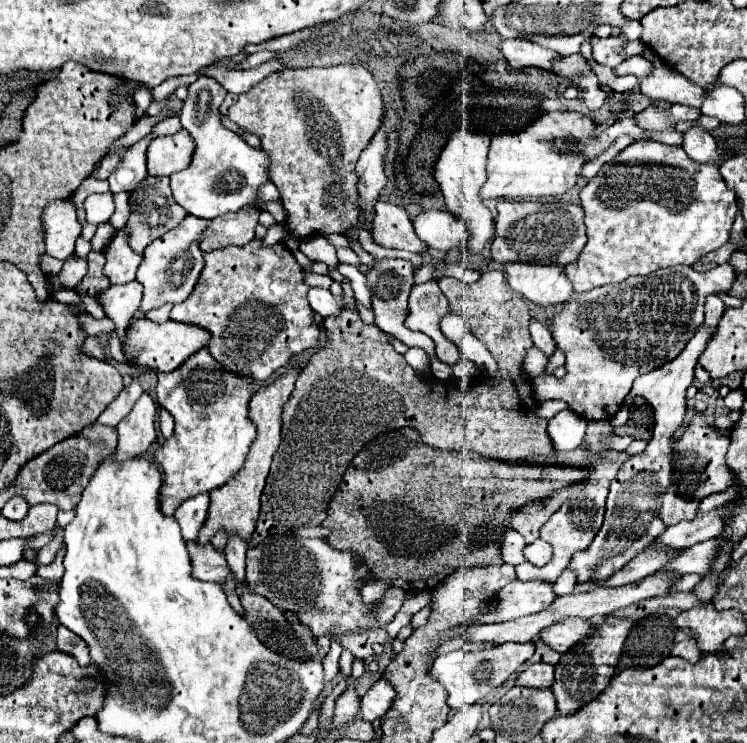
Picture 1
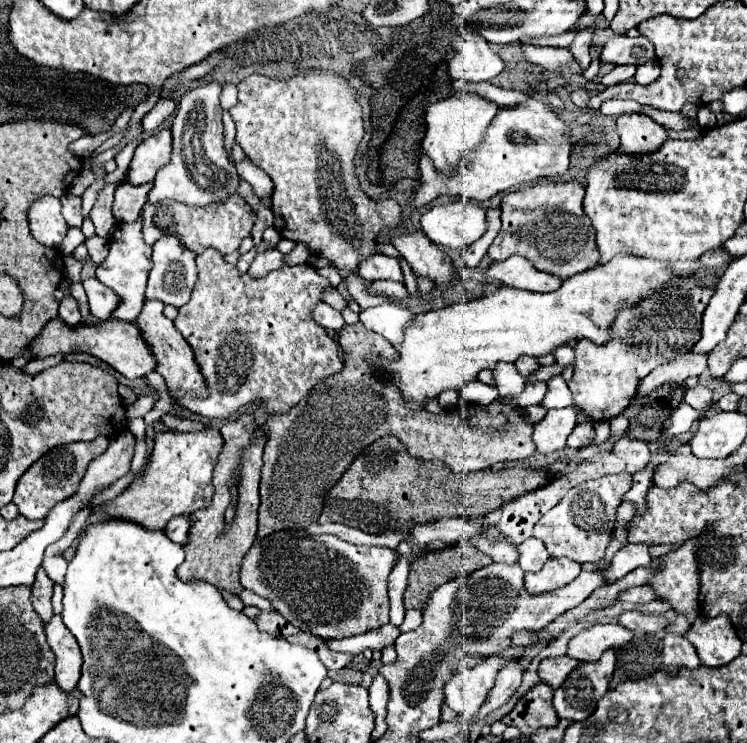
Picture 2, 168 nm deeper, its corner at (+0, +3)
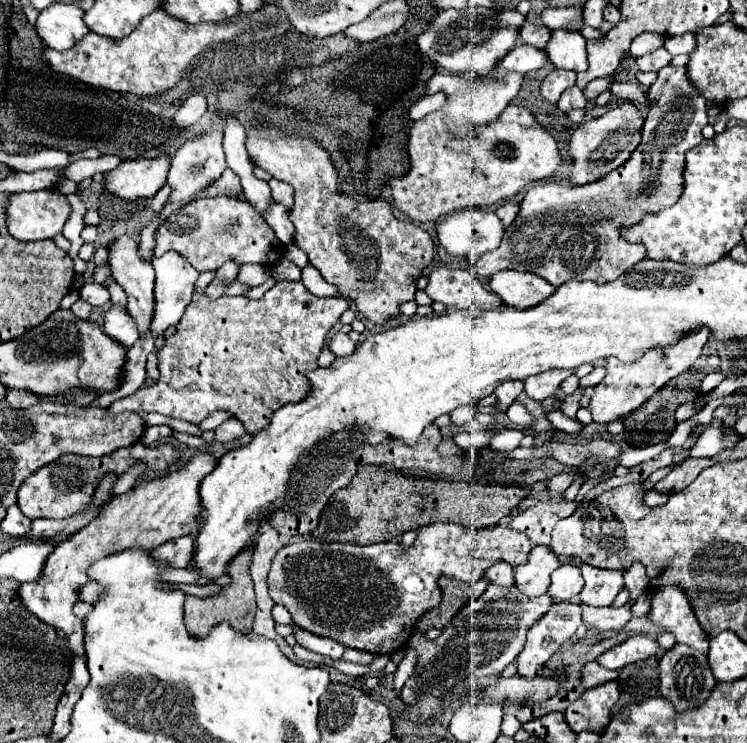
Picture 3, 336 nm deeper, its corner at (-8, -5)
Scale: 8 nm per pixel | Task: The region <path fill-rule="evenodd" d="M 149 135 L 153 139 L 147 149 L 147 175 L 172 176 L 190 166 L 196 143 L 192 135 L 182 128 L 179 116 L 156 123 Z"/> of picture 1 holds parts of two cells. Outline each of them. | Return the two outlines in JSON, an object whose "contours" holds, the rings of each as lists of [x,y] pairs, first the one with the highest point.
{"contours":[[[[174,115],[174,117],[168,117],[168,119],[164,119],[160,121],[152,127],[149,135],[153,138],[160,136],[169,136],[175,135],[178,131],[181,131],[182,123],[180,121],[179,116]]],[[[186,129],[175,135],[155,137],[147,149],[147,175],[172,176],[183,171],[196,152],[196,143]]]]}

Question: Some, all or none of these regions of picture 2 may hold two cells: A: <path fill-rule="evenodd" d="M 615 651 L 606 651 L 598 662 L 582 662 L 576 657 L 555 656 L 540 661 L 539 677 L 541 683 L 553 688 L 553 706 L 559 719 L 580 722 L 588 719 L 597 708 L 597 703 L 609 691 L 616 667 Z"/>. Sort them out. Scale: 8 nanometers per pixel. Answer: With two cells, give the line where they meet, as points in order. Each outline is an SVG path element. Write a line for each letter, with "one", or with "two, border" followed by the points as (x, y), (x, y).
A: two, border (582, 662), (567, 677), (553, 691)

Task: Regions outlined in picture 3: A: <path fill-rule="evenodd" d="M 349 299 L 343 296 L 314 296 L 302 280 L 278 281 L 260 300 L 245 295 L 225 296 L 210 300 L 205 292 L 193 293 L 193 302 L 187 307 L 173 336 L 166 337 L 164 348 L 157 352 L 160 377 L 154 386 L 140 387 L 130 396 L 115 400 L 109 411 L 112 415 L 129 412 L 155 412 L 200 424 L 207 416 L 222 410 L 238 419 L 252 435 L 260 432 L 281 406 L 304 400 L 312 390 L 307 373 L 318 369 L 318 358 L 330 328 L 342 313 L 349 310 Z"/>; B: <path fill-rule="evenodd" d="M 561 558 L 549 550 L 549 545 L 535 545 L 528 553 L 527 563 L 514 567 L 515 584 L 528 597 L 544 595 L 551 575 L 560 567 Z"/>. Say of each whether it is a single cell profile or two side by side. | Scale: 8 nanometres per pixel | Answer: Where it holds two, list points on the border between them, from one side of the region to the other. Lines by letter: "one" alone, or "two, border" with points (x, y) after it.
A: one
B: one

